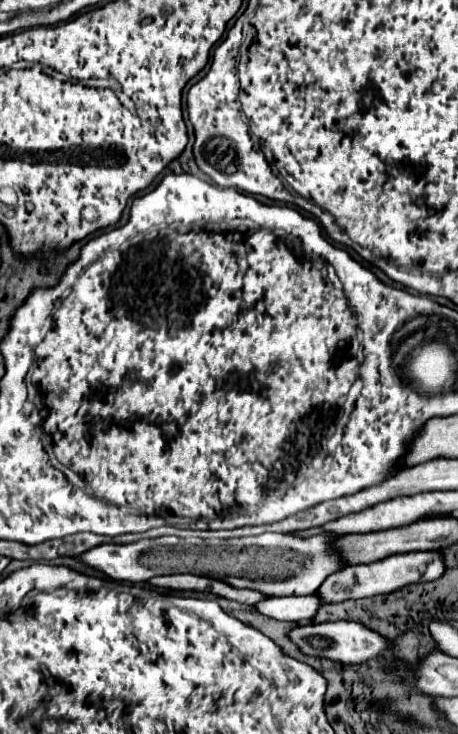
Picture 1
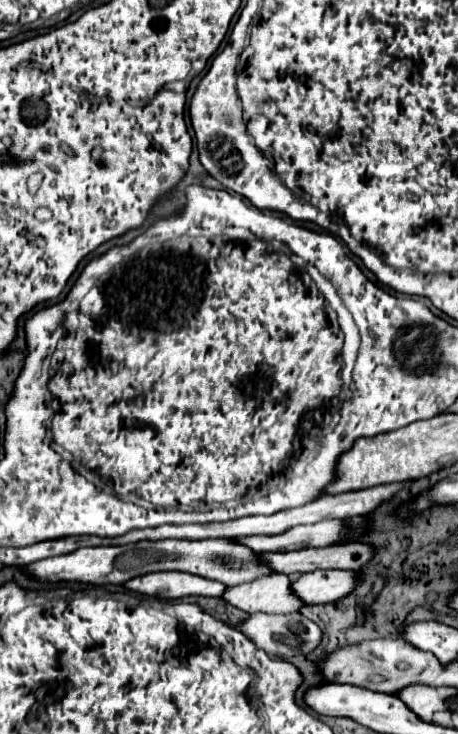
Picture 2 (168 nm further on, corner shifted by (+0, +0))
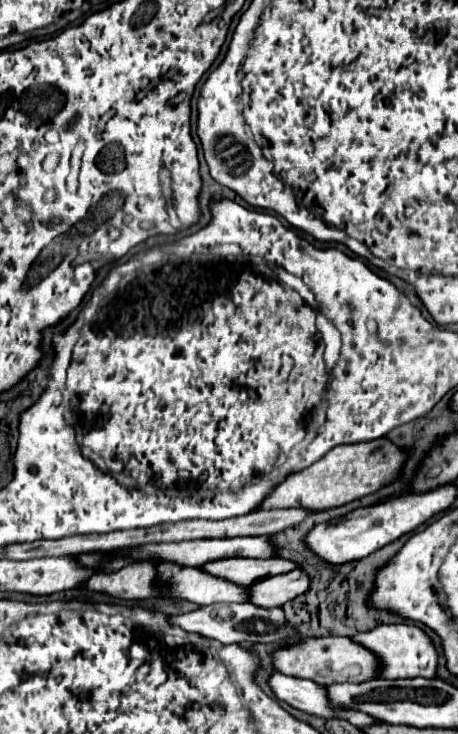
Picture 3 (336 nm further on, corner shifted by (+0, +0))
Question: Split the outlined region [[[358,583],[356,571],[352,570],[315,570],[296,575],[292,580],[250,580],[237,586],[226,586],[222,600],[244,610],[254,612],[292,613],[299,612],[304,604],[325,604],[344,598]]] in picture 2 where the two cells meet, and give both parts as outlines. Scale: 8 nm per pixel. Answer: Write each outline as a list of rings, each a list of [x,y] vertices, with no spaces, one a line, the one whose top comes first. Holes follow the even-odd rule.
[[[315,570],[296,575],[291,581],[291,591],[304,604],[325,604],[344,598],[357,583],[356,571]]]
[[[250,580],[237,586],[226,586],[220,597],[248,614],[299,612],[304,603],[292,595],[291,581]]]

